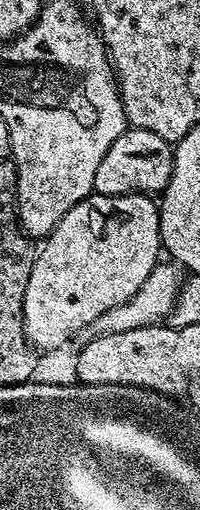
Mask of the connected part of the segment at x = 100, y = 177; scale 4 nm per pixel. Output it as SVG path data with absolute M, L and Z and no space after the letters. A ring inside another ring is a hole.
M129 126L123 134L119 134L119 138L115 138L111 150L103 154L99 170L95 170L93 192L99 196L122 196L128 192L160 194L171 178L172 169L173 148L170 141L159 138L159 134L151 134L151 130Z

